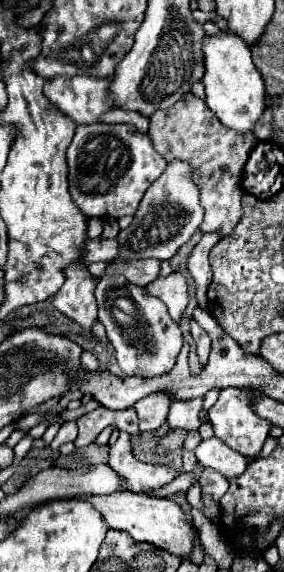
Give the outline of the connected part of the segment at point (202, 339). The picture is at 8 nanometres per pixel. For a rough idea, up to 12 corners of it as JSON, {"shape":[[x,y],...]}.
{"shape":[[195,321],[191,335],[197,343],[199,361],[205,365],[211,349],[209,335]]}

